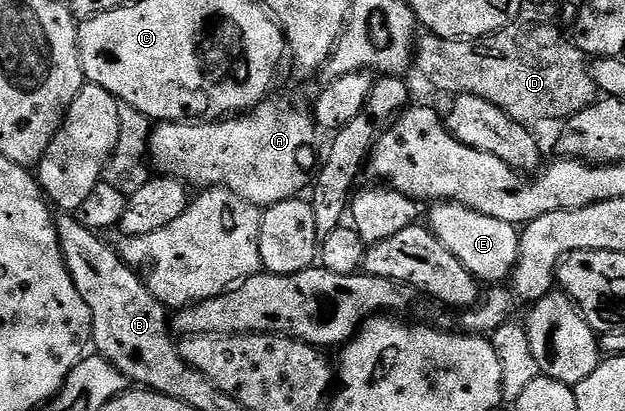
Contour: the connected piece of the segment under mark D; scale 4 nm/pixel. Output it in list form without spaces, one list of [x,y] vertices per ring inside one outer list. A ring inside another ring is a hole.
[[[517,20],[487,34],[485,38],[443,38],[431,32],[419,35],[414,47],[414,66],[436,90],[445,90],[448,96],[469,94],[490,100],[506,116],[518,124],[536,128],[539,122],[556,122],[573,118],[597,101],[598,91],[592,79],[589,59],[576,47],[567,33],[560,34],[556,26],[535,26],[532,22]]]

